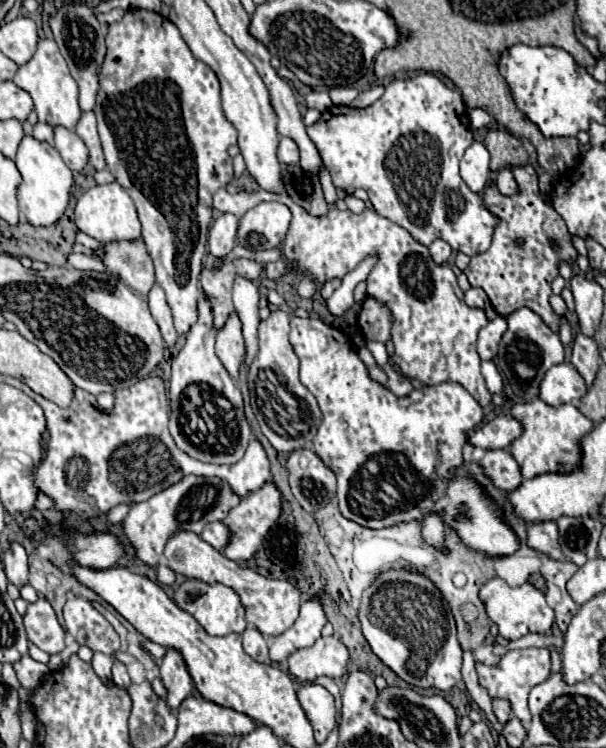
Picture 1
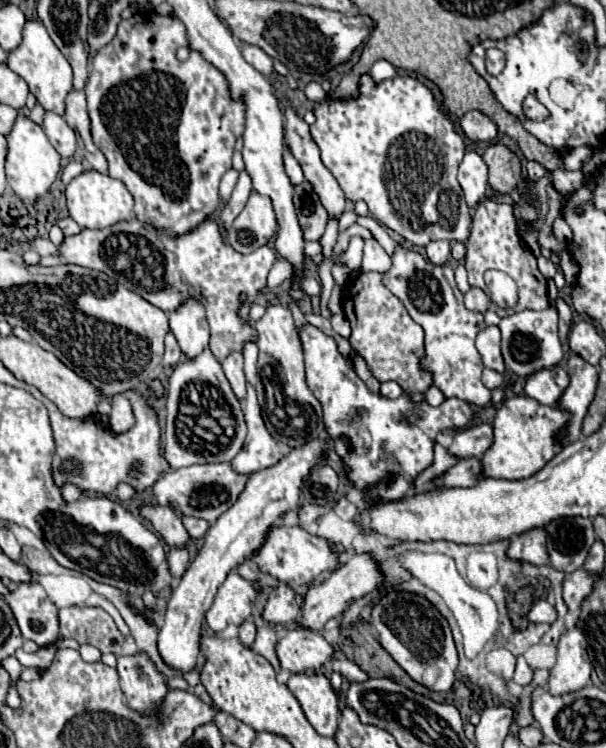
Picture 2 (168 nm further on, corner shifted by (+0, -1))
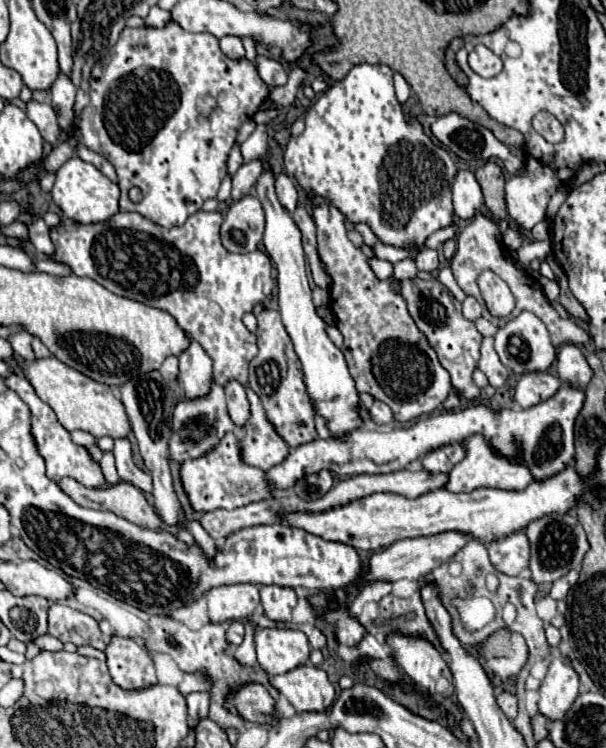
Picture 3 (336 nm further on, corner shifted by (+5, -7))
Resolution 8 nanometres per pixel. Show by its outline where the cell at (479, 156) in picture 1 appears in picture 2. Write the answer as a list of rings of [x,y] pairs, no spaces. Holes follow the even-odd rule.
[[[466,152],[458,170],[458,182],[464,190],[464,196],[470,208],[484,198],[488,190],[488,168],[480,154]]]

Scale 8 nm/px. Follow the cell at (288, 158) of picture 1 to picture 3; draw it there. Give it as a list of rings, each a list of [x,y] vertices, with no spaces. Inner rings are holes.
[[[281,172],[279,176],[277,176],[277,184],[275,184],[275,188],[277,188],[277,198],[279,198],[279,202],[289,210],[289,214],[295,210],[295,206],[297,206],[297,188],[295,188],[295,182],[293,182],[293,178],[289,178],[285,172]]]

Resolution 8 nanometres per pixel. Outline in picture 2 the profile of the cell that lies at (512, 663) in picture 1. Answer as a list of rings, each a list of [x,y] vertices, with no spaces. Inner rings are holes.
[[[520,656],[518,658],[518,664],[516,664],[516,672],[514,672],[514,682],[516,684],[522,684],[522,686],[526,686],[526,684],[530,684],[532,682],[532,676],[534,676],[534,672],[530,670],[530,666],[526,664],[526,660],[524,660],[524,656]]]

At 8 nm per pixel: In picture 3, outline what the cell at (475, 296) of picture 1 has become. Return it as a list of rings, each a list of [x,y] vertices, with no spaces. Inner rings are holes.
[[[467,296],[465,302],[463,302],[463,316],[467,320],[477,320],[481,318],[481,304],[473,298],[473,296]]]

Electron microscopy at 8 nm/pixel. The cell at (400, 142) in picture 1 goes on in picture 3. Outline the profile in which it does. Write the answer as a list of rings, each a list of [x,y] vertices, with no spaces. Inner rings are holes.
[[[359,64],[341,82],[329,86],[305,114],[303,134],[289,138],[283,160],[287,174],[295,176],[305,192],[325,196],[349,222],[369,224],[385,244],[399,248],[419,246],[433,232],[453,224],[451,184],[457,166],[449,152],[425,134],[423,124],[401,110],[393,90],[393,72],[383,64]]]

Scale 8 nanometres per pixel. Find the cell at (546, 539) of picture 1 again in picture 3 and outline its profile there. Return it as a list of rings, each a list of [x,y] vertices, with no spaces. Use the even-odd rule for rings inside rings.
[[[513,532],[503,540],[491,542],[487,548],[493,566],[507,576],[517,576],[527,568],[527,560],[531,558],[531,546],[525,532]]]

